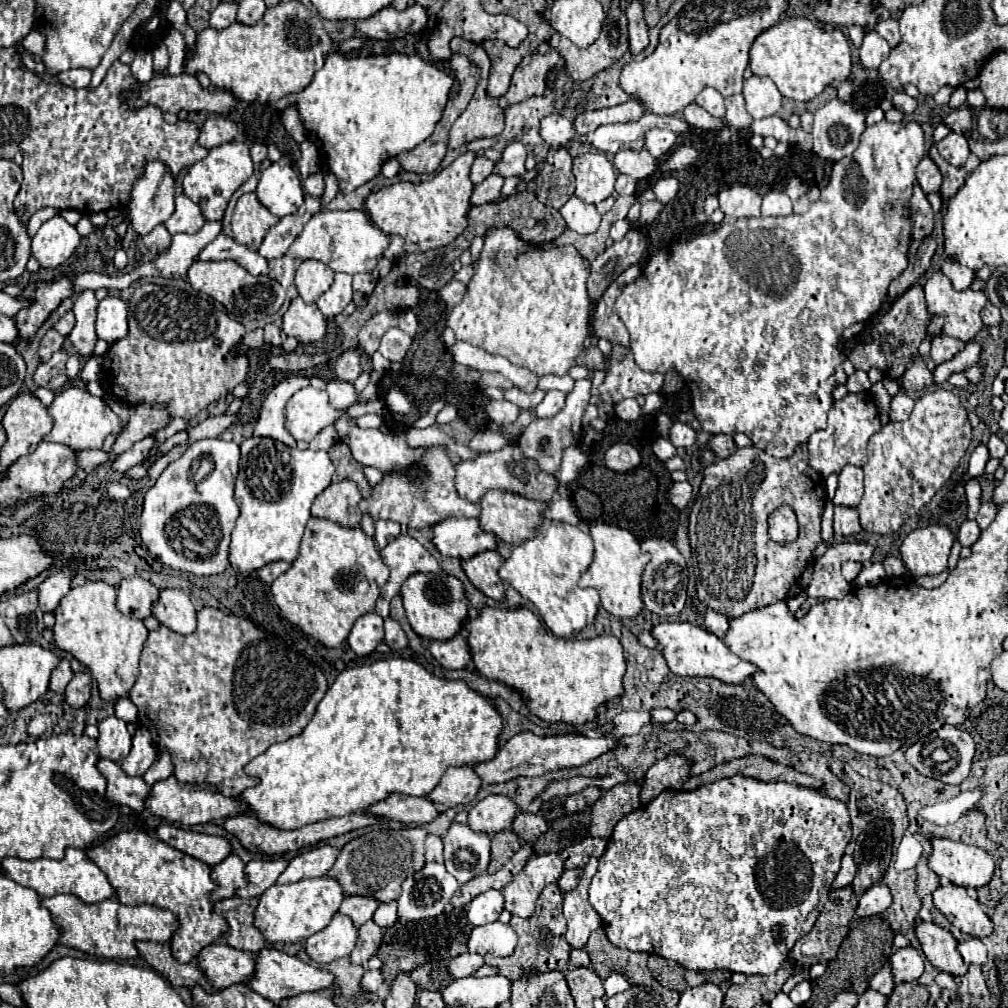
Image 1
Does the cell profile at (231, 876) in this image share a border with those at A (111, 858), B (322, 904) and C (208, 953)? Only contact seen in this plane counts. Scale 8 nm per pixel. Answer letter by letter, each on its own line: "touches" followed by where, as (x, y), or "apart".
A: touches (216, 884)
B: apart
C: apart

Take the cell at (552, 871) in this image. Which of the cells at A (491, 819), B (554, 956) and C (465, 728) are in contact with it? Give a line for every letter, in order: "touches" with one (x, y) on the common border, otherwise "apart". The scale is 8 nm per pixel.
A: apart
B: touches (535, 904)
C: apart

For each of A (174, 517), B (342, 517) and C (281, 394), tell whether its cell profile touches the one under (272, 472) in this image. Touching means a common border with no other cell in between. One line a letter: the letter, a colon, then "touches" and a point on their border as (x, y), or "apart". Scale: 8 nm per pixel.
A: touches (238, 506)
B: touches (317, 496)
C: touches (274, 441)

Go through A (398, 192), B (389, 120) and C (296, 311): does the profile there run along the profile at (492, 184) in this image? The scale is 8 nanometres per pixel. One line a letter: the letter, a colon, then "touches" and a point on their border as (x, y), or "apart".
A: touches (470, 196)
B: apart
C: apart

